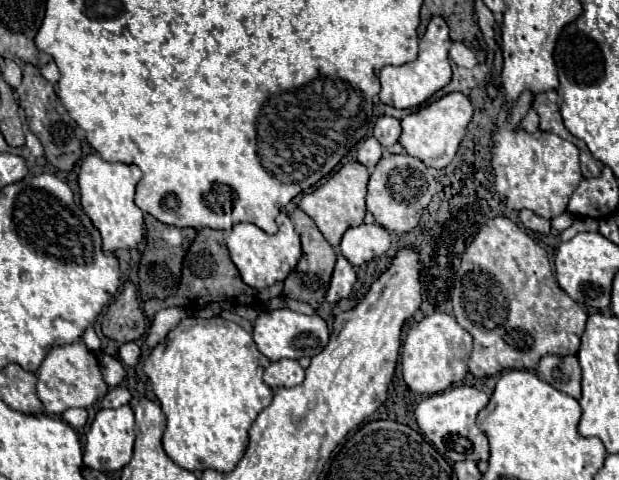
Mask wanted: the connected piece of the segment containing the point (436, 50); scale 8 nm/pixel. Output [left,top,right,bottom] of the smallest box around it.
[379,16,451,108]

